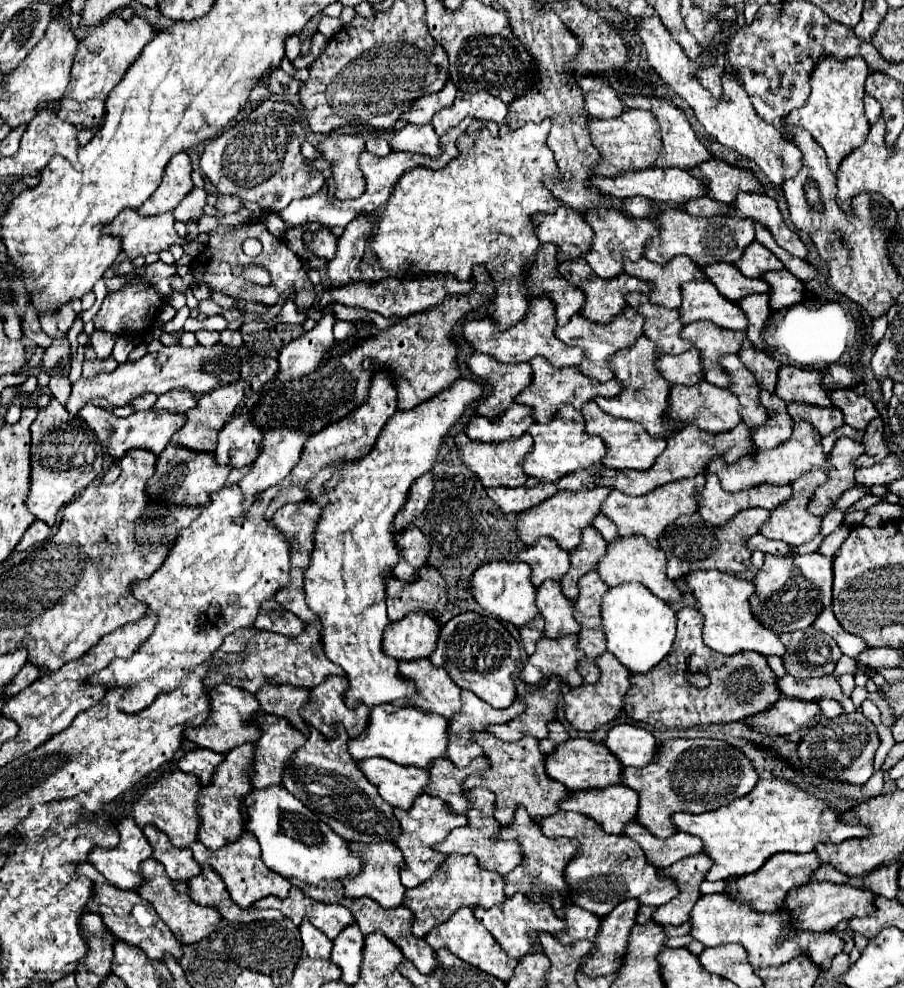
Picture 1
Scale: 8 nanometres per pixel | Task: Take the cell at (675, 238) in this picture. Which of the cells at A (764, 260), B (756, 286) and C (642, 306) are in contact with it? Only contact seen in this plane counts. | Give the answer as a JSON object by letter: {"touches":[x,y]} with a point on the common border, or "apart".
{"A":{"touches":[744,250]},"B":{"touches":[718,262]},"C":"apart"}

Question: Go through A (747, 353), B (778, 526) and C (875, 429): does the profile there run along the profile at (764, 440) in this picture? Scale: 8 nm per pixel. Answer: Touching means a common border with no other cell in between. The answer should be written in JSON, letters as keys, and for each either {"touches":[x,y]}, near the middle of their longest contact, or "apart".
{"A":{"touches":[767,390]},"B":"apart","C":"apart"}

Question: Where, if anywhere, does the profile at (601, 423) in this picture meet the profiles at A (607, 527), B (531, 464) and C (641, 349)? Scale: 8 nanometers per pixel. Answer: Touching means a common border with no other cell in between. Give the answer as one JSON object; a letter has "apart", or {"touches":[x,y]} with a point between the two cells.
{"A":"apart","B":{"touches":[594,435]},"C":{"touches":[628,420]}}

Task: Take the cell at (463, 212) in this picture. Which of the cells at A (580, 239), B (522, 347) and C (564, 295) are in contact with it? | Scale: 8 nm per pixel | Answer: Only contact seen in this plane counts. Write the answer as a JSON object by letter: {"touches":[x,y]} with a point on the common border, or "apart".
{"A":{"touches":[534,224]},"B":{"touches":[514,324]},"C":{"touches":[526,269]}}

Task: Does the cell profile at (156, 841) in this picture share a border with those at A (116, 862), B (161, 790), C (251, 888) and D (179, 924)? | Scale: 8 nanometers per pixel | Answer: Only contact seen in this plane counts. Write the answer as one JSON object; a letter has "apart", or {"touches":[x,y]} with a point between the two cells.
{"A":{"touches":[147,842]},"B":{"touches":[165,834]},"C":{"touches":[193,857]},"D":{"touches":[166,872]}}

